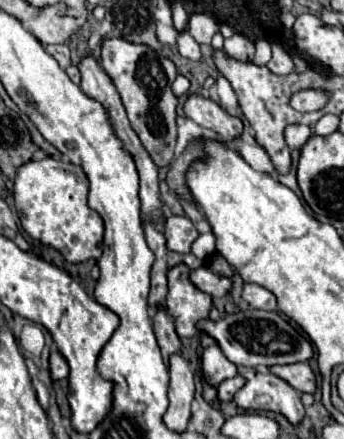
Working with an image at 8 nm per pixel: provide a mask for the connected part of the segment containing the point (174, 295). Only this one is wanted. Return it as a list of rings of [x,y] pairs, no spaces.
[[[185,264],[175,266],[169,276],[169,292],[167,292],[167,310],[175,318],[175,330],[179,338],[193,338],[199,334],[197,322],[209,318],[213,308],[211,296],[199,292],[189,282],[189,268]]]

